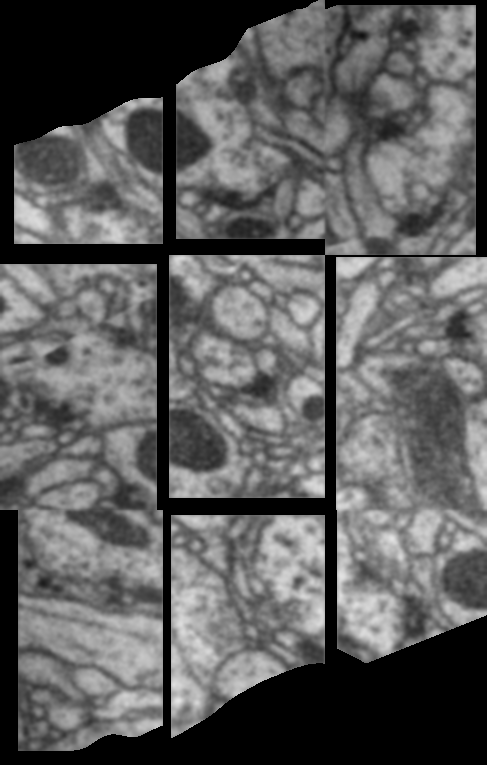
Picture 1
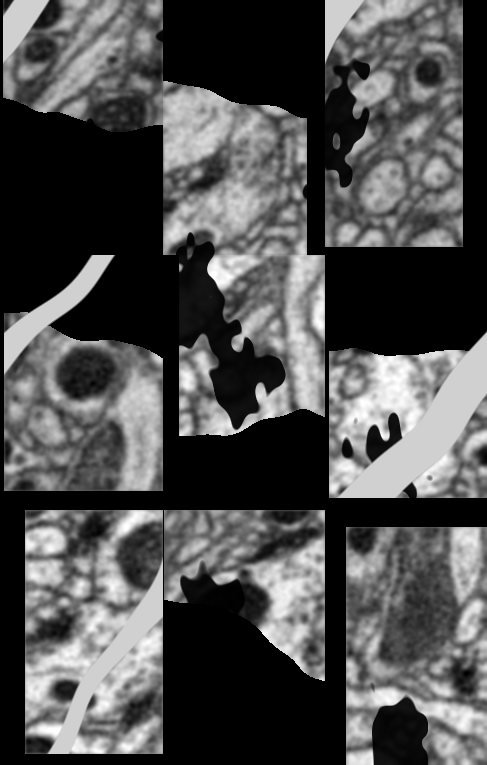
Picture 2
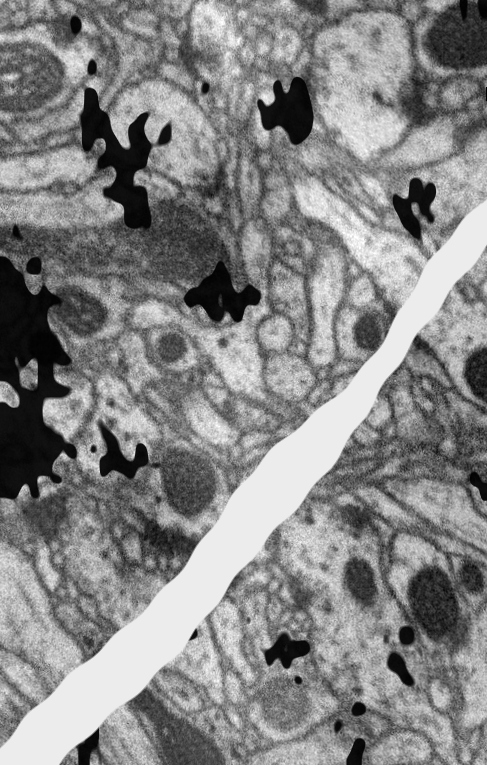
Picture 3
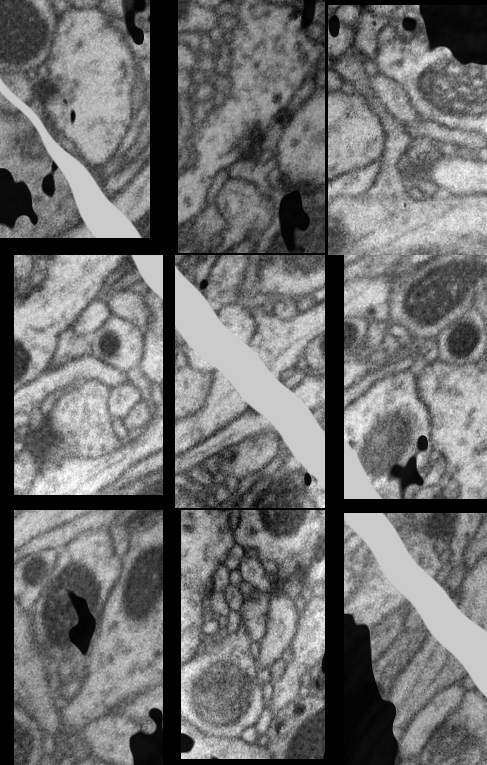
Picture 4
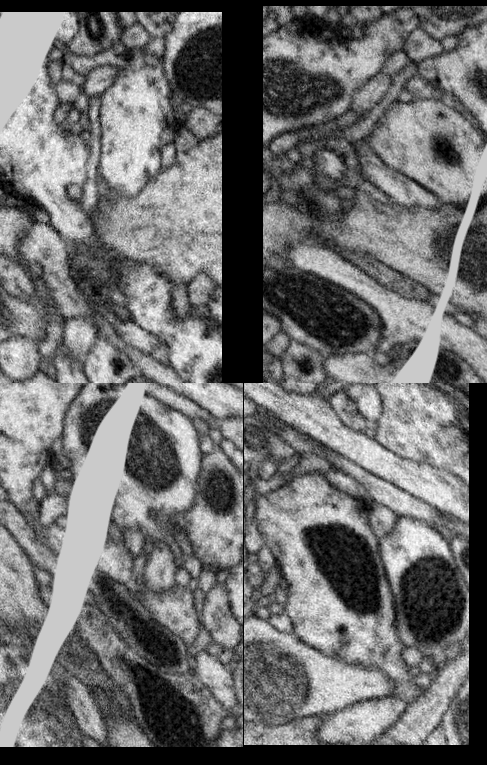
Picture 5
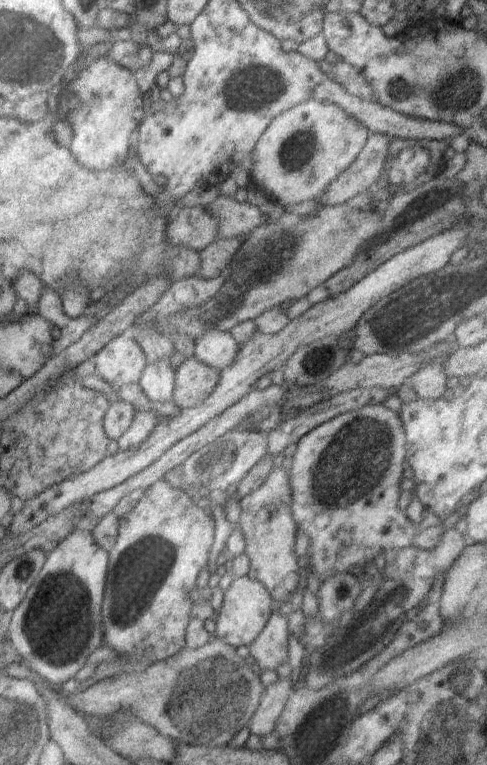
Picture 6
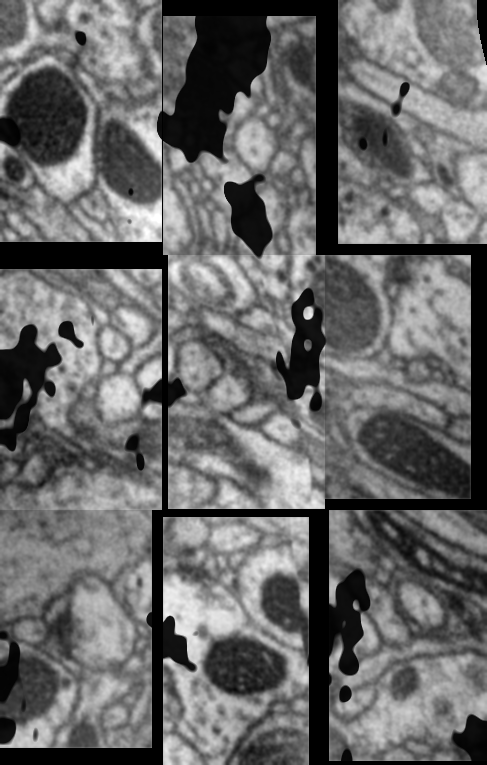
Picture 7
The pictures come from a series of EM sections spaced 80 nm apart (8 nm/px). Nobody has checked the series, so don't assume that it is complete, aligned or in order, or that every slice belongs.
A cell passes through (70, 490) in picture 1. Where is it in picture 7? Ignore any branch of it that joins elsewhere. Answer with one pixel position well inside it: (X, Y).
(256, 142)

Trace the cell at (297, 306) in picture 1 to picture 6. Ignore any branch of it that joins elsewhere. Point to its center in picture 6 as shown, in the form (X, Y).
(218, 349)

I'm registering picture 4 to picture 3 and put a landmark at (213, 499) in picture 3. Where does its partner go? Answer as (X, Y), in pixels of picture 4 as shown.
(258, 520)

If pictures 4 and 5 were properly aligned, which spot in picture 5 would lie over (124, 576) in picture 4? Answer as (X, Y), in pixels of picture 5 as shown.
(373, 560)

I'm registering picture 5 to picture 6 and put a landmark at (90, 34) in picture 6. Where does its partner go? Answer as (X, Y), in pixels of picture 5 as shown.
(147, 52)

